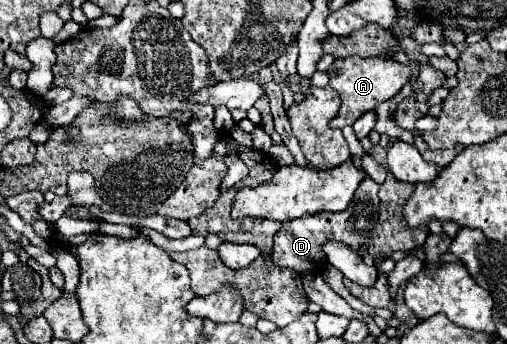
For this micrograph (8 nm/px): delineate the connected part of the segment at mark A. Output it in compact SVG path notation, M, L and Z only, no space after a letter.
M346 57L346 59L336 59L330 69L330 87L340 93L342 105L338 109L338 115L330 121L332 127L346 127L352 125L362 113L372 111L378 103L392 99L408 81L410 81L410 67L402 65L392 59L382 59L382 57Z

